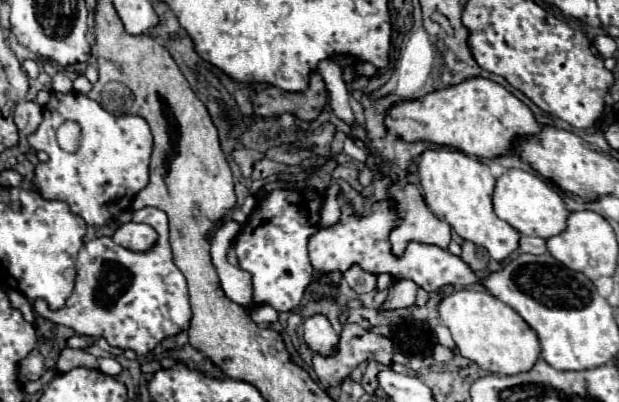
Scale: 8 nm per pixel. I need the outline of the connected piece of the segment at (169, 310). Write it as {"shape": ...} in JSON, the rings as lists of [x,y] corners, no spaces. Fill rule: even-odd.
{"shape":[[[144,207],[132,211],[132,221],[153,226],[159,234],[155,248],[149,252],[131,252],[111,242],[111,238],[95,238],[87,242],[77,256],[75,290],[67,298],[65,308],[53,312],[45,302],[33,302],[33,310],[53,324],[73,328],[81,336],[105,338],[111,346],[133,350],[137,356],[149,354],[165,338],[177,336],[191,324],[191,306],[187,282],[171,258],[169,222],[163,210]]]}

